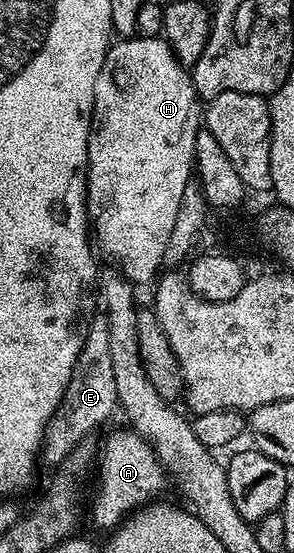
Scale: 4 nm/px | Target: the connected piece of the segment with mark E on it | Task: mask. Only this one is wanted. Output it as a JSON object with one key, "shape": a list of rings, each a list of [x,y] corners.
{"shape":[[[98,315],[84,330],[79,357],[73,363],[73,373],[65,382],[65,394],[45,428],[40,456],[45,457],[47,464],[60,466],[69,452],[88,438],[85,436],[92,429],[99,428],[118,409],[115,370],[111,368],[111,331],[108,320]]]}

